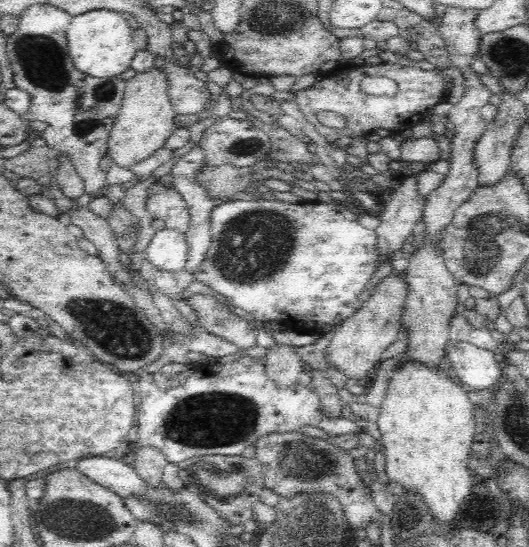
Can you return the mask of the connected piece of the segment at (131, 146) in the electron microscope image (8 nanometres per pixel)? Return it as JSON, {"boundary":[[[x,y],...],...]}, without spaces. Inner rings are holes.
{"boundary":[[[155,68],[147,74],[140,74],[129,80],[128,89],[124,92],[124,104],[120,114],[112,126],[109,139],[109,157],[114,159],[115,165],[122,170],[131,170],[132,166],[140,164],[156,152],[166,147],[168,140],[177,128],[175,112],[168,96],[168,80],[164,71]]]}

